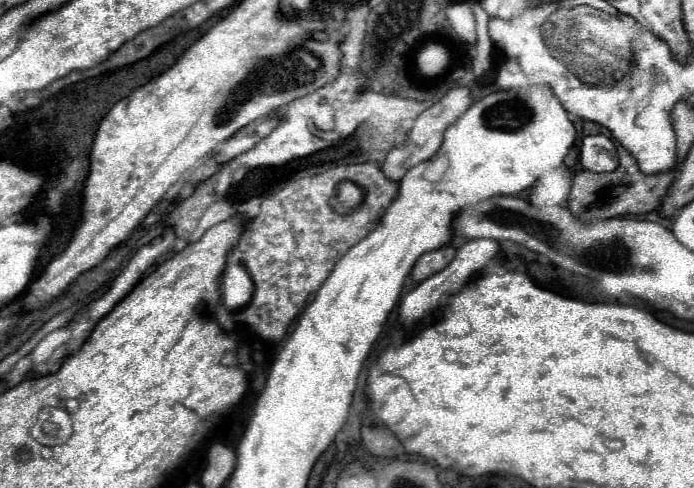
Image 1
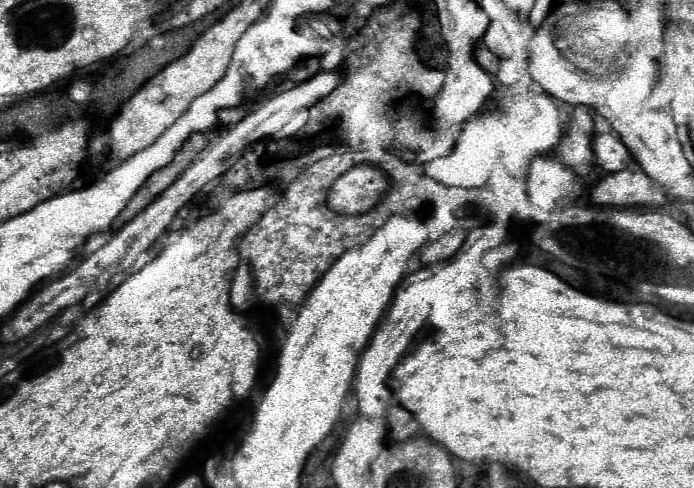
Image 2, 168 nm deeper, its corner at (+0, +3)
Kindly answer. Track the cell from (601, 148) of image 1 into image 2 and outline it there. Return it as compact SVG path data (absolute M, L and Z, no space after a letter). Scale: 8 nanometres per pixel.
M595 132L591 136L591 148L593 148L593 154L595 154L595 162L607 172L623 170L631 162L627 148L613 134Z

